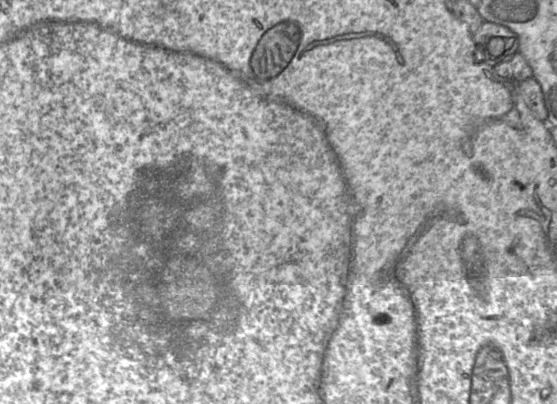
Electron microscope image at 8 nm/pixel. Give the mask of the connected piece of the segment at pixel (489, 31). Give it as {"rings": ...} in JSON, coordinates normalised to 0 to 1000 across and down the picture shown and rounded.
{"rings":[[[867,52],[849,84],[853,104],[853,146],[887,166],[903,149],[914,149],[930,129],[932,99],[926,82],[914,69],[885,54]]]}

